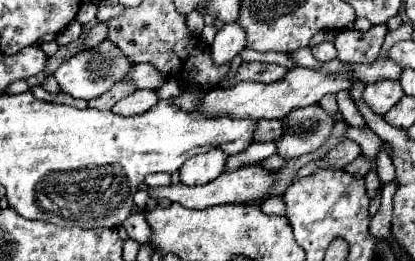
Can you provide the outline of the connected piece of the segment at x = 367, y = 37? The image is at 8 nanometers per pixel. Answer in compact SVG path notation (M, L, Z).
M373 24L367 32L341 30L333 42L337 48L337 58L349 64L373 62L379 56L385 34L387 34L387 24Z

